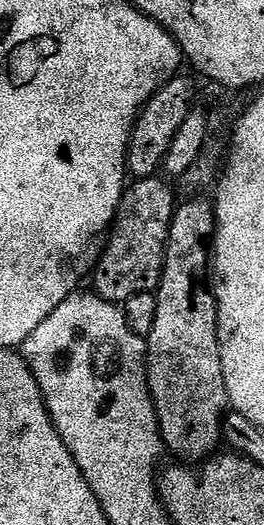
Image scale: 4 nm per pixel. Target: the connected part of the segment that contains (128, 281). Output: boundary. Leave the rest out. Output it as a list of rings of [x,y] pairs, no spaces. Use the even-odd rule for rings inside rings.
[[[159,177],[137,178],[125,190],[112,220],[110,234],[94,264],[95,294],[106,301],[122,305],[131,295],[155,292],[164,272],[164,244],[168,242],[168,226],[172,224],[172,191]]]

